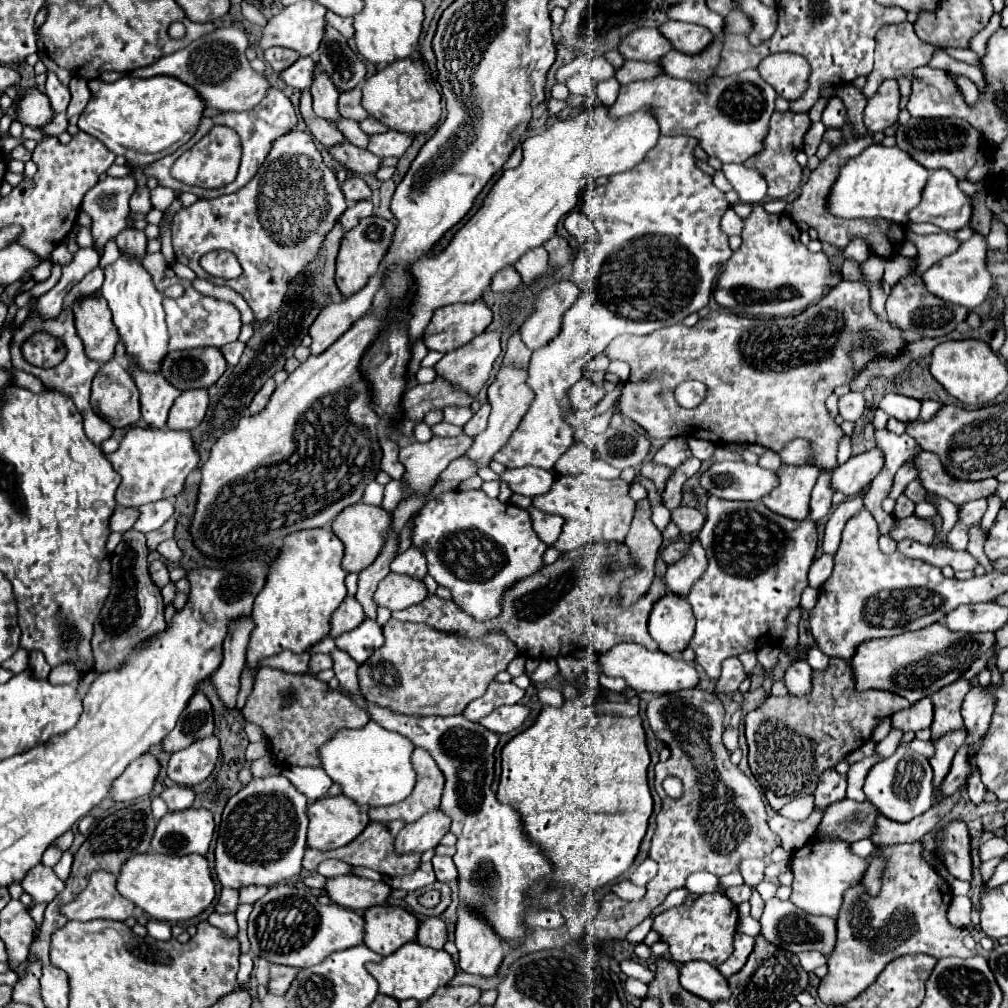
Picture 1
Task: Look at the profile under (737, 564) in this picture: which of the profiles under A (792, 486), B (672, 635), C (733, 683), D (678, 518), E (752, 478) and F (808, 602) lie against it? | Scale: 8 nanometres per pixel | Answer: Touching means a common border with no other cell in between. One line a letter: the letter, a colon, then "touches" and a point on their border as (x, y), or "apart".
A: touches (779, 513)
B: touches (693, 618)
C: touches (721, 664)
D: touches (701, 525)
E: touches (733, 500)
F: touches (801, 594)

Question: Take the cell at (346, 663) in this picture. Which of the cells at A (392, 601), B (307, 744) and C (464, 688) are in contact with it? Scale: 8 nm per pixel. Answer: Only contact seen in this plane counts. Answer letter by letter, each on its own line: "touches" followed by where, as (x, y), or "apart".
A: apart
B: touches (348, 693)
C: touches (357, 681)

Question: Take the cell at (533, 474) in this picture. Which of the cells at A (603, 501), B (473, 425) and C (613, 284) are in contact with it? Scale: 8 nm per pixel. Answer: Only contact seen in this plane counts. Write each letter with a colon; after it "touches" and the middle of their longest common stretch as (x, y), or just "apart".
A: touches (548, 490)
B: apart
C: touches (530, 465)

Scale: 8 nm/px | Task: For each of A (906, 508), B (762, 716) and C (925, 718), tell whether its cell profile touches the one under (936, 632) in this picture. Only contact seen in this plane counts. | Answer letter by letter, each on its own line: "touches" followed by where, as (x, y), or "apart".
A: apart
B: touches (875, 688)
C: touches (920, 699)

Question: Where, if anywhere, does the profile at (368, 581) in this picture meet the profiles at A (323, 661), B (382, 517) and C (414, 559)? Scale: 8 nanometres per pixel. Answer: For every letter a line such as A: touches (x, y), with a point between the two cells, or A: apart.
A: apart
B: touches (379, 551)
C: touches (390, 564)

